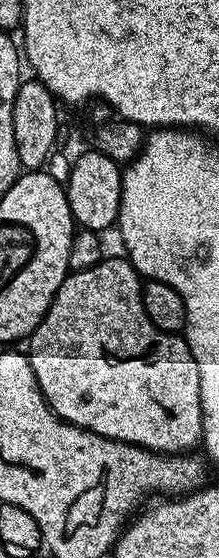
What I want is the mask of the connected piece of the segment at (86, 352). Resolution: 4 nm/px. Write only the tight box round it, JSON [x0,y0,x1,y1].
[28,258,203,453]

